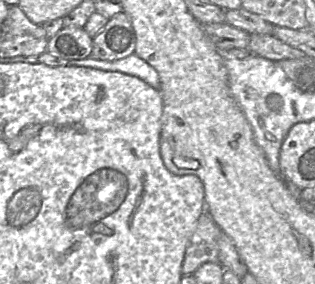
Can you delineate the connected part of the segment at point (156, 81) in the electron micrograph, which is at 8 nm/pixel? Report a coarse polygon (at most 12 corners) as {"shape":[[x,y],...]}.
{"shape":[[135,53],[116,61],[69,60],[70,66],[125,73],[155,89],[158,72]]}

